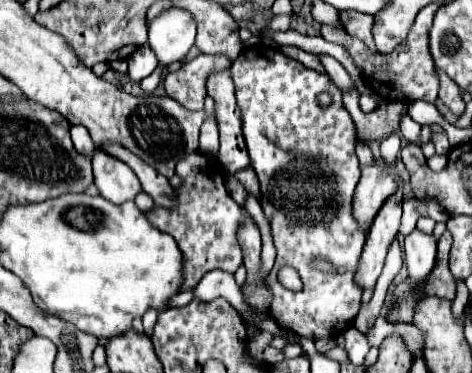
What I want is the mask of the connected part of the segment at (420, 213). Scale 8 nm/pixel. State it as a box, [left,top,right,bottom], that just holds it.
[401,198,449,236]

